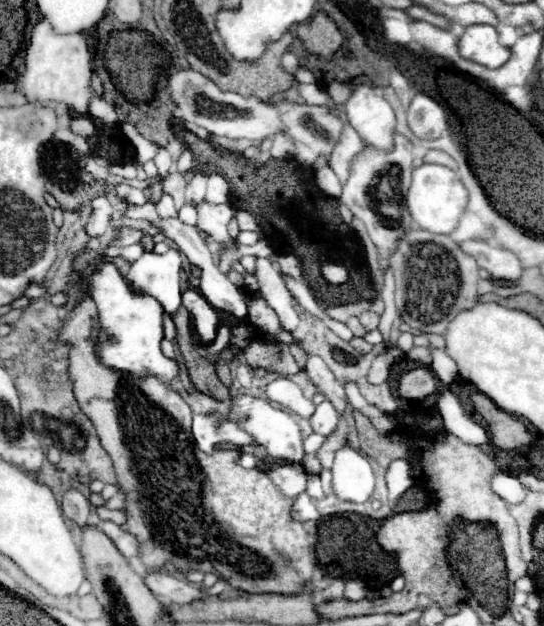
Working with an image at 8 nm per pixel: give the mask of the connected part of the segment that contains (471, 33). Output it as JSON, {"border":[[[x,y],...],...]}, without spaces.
{"border":[[[491,25],[465,27],[457,47],[463,59],[481,63],[485,67],[501,67],[511,55],[511,51],[499,43],[497,31]]]}

